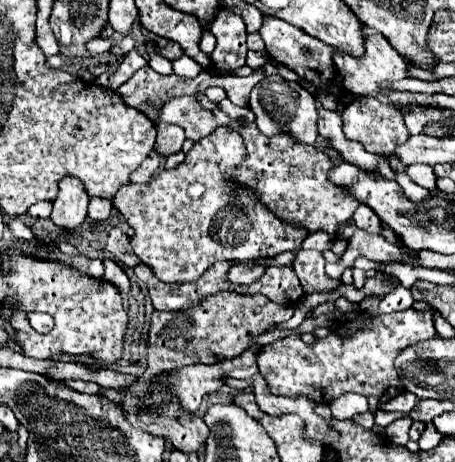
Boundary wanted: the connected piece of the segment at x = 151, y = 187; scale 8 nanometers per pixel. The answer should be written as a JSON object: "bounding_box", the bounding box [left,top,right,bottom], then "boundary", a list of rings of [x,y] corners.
{"bounding_box":[112,126,340,292],"boundary":[[[220,126],[204,140],[198,140],[190,152],[186,152],[186,160],[176,168],[162,170],[144,184],[120,188],[112,202],[134,228],[134,236],[130,236],[134,254],[164,282],[192,282],[214,262],[274,258],[282,252],[298,252],[292,268],[304,292],[336,290],[340,280],[324,274],[326,260],[322,252],[300,246],[308,232],[272,216],[272,212],[260,204],[256,192],[244,188],[244,184],[236,184],[236,180],[228,176],[228,170],[238,168],[242,160],[244,140],[240,132]]]}

